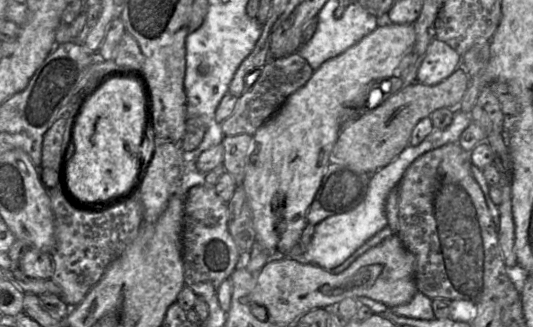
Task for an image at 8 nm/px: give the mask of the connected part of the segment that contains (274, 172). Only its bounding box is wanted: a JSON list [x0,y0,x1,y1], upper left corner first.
[242,23,415,260]

